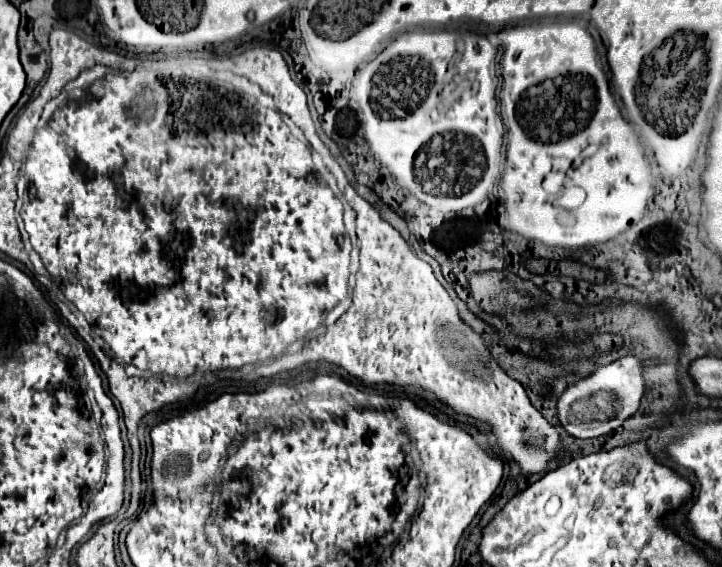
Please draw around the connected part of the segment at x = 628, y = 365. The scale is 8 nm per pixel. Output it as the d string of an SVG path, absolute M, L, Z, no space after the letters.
M624 356L614 360L606 366L596 368L590 376L578 380L576 384L568 386L558 396L558 420L564 430L574 438L596 438L608 434L622 426L626 418L630 418L640 404L644 394L644 378L642 378L642 364L634 356Z

